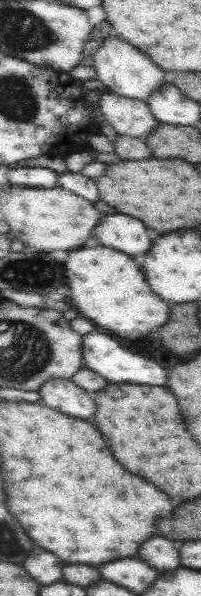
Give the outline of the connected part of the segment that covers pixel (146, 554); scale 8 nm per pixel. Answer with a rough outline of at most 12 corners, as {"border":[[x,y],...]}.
{"border":[[162,537],[140,543],[136,557],[160,571],[179,565],[177,543]]}

